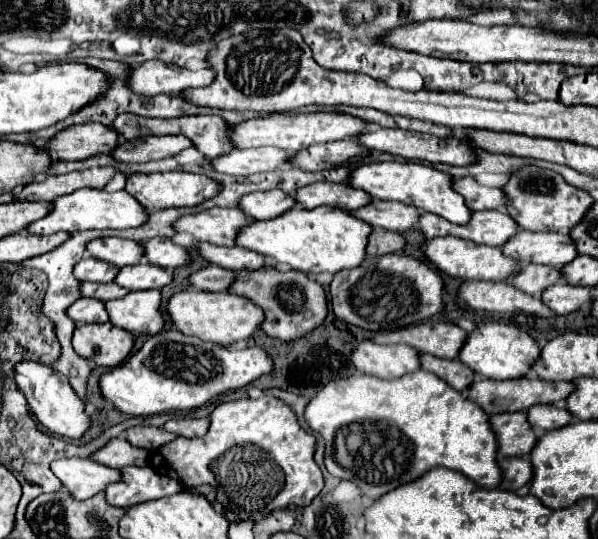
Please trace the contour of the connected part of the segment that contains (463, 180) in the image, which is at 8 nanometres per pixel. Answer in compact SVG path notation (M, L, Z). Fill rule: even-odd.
M457 177L453 179L453 189L463 195L467 207L471 211L481 209L503 209L505 207L505 195L501 189L491 189L475 183L471 177Z

